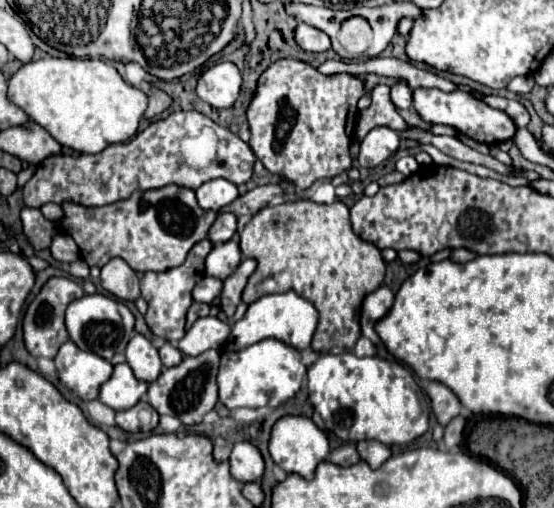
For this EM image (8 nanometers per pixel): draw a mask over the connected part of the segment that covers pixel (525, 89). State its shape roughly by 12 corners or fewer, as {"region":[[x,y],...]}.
{"region":[[515,76],[507,84],[509,92],[529,94],[533,76]]}

